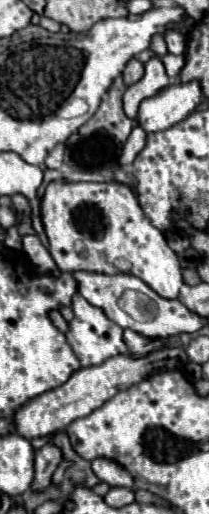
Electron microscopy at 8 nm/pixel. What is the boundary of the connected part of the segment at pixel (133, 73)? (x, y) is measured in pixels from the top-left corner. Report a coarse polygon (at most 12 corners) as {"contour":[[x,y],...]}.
{"contour":[[136,58],[122,72],[126,86],[136,84],[144,76],[144,64]]}

